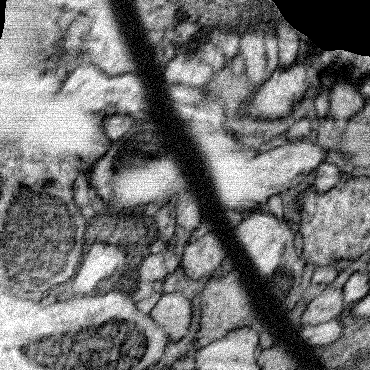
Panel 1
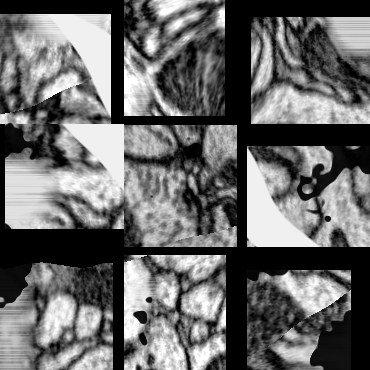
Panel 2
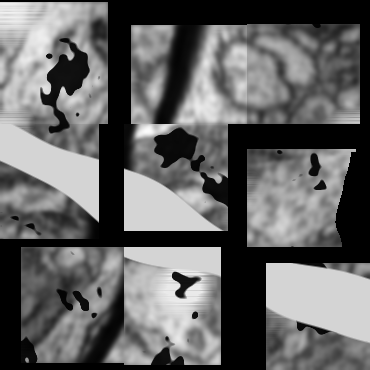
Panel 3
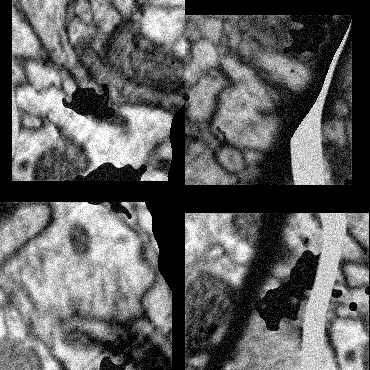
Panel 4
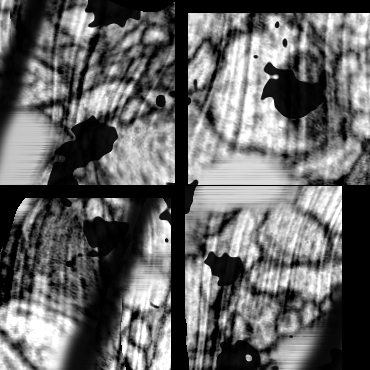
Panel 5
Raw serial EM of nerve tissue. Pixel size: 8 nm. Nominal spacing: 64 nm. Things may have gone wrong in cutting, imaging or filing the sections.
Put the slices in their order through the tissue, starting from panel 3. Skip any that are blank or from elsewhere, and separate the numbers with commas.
3, 4, 2, 5, 1

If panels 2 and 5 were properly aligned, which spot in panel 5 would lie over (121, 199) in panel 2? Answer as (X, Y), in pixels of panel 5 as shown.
(335, 223)

